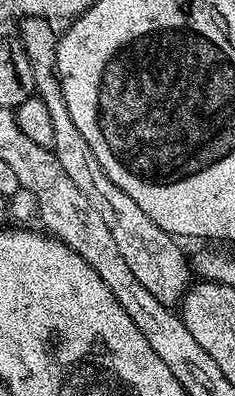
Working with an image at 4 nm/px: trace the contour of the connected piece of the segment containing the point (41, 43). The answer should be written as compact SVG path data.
M26 16L19 21L20 36L19 43L24 45L24 52L30 58L32 67L32 87L35 95L40 97L42 102L46 102L46 111L54 125L54 146L55 152L62 170L86 194L86 202L98 210L98 215L106 221L106 227L110 234L114 234L114 243L118 246L118 251L122 253L122 259L126 266L130 266L134 278L158 298L158 302L169 306L179 305L184 299L184 293L188 291L194 280L194 273L190 267L189 257L184 256L180 249L181 241L172 236L158 222L151 220L130 194L126 194L102 170L98 158L94 158L94 150L90 150L90 142L82 138L82 130L74 126L74 118L70 118L70 110L66 110L66 94L62 94L60 76L56 73L56 46L58 43L58 32L55 32L53 25L47 20L40 19L39 16Z

